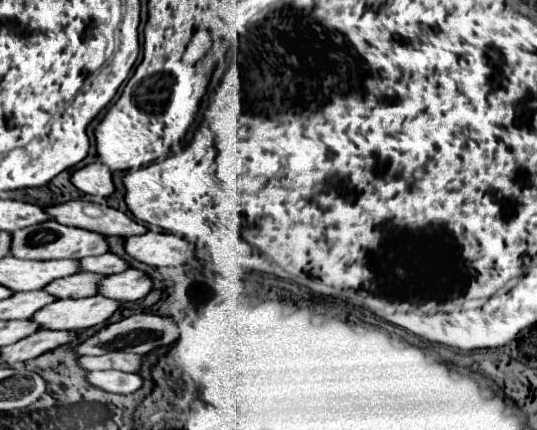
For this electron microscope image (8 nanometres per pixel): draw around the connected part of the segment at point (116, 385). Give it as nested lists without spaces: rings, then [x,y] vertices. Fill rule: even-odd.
[[[91,371],[87,373],[87,383],[91,383],[97,389],[109,391],[109,393],[121,393],[129,395],[135,393],[143,381],[137,373],[123,373],[123,371]]]

